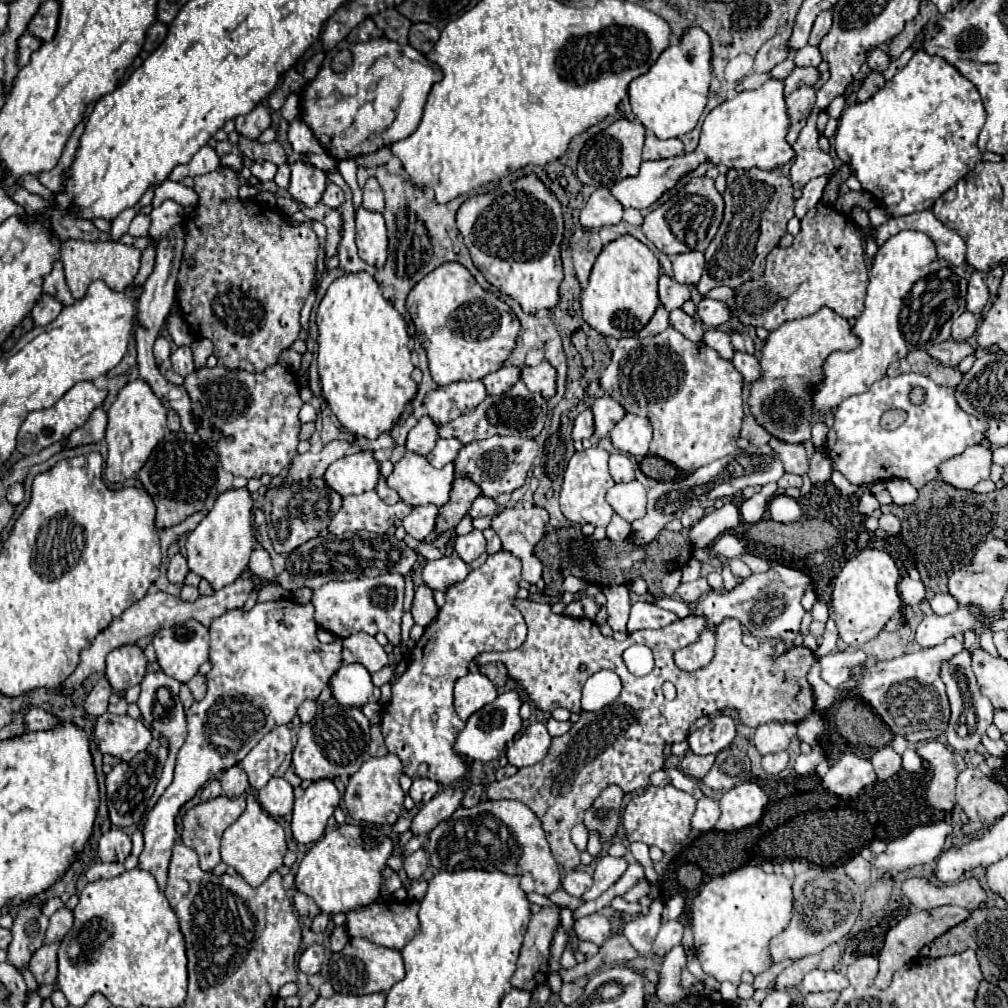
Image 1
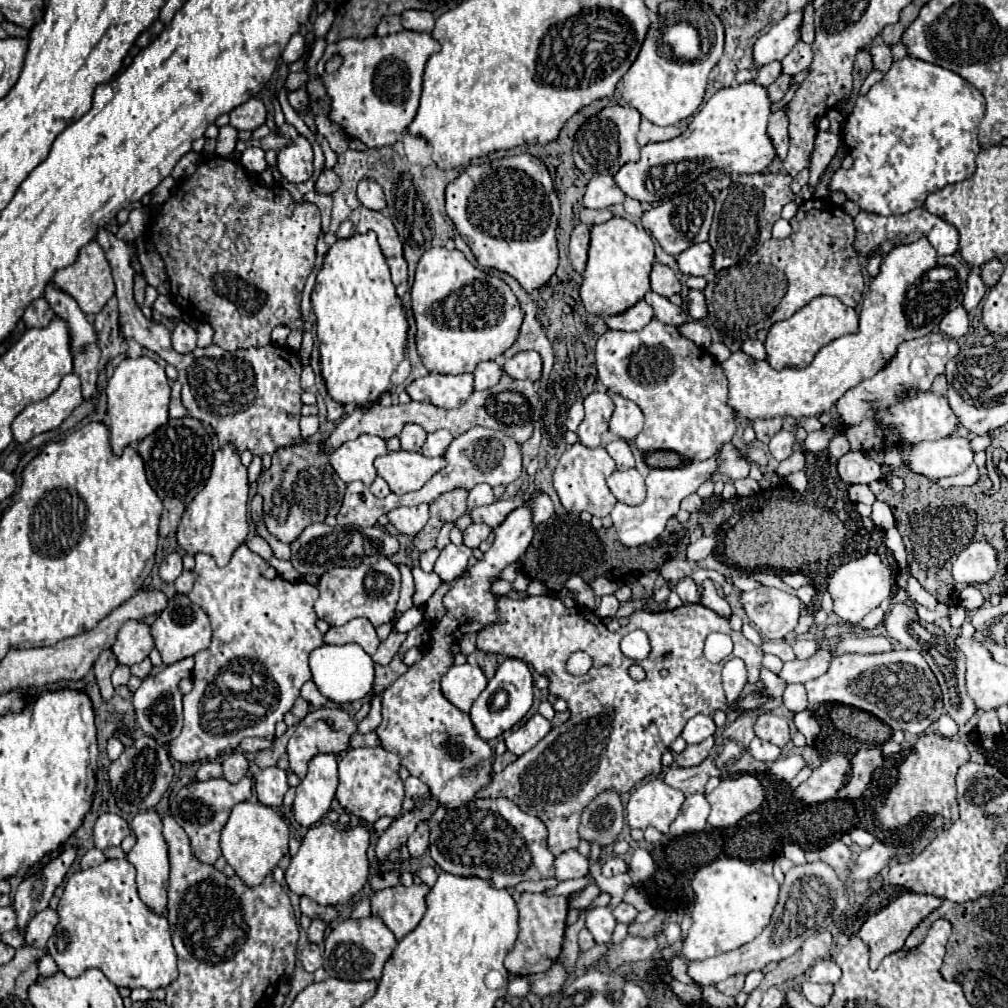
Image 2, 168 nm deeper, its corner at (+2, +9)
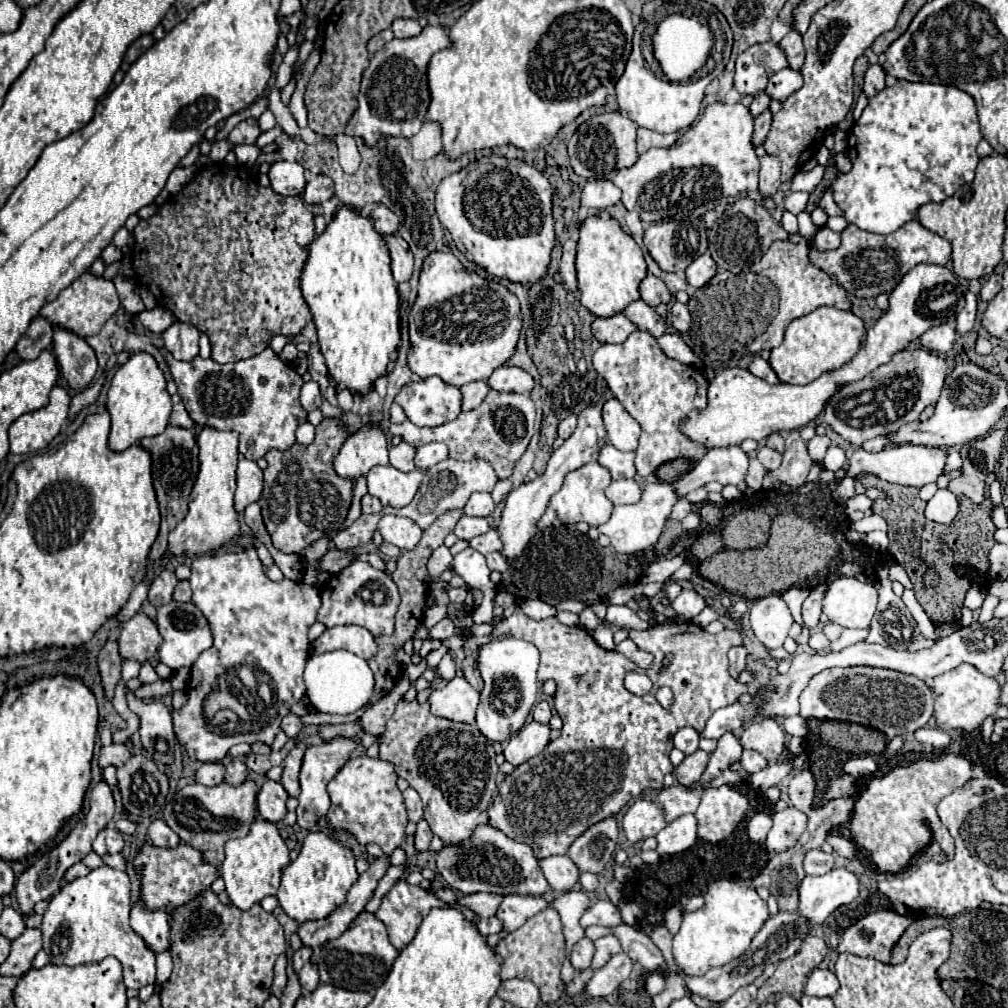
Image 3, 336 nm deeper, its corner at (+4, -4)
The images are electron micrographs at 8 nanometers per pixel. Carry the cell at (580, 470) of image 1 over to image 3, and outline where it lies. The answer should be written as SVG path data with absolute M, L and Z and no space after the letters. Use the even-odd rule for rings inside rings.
M589 462L565 476L565 482L557 494L551 496L549 506L557 512L563 524L587 522L591 526L605 524L613 512L613 502L605 496L605 488L611 484L611 476L605 468L599 468L597 462Z

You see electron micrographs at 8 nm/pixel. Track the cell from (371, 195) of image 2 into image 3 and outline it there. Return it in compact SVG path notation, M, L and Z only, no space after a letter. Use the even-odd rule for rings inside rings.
M377 206L373 212L371 212L371 218L375 220L375 230L383 236L389 236L389 234L395 234L399 230L399 218L385 206Z

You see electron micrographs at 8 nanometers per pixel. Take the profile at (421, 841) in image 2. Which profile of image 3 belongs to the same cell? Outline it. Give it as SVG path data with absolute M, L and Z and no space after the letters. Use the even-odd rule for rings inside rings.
M425 820L417 822L417 832L415 832L415 848L417 848L417 850L421 850L421 852L423 852L423 850L427 850L427 848L429 848L431 838L433 838L433 832L431 832L429 824L427 824Z

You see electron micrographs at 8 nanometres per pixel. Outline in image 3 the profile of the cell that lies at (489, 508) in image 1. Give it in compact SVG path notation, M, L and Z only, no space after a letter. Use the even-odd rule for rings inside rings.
M475 492L467 500L467 504L463 508L463 514L465 516L489 516L493 510L495 510L495 502L493 502L491 494Z

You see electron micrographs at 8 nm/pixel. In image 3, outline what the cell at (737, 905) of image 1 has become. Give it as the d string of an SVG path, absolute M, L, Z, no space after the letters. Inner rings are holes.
M715 880L707 888L703 908L699 908L691 914L685 914L679 932L673 936L673 956L675 956L675 962L677 962L679 970L687 976L703 976L713 966L729 964L731 960L739 958L749 948L751 938L755 936L755 932L759 932L759 928L765 924L767 918L769 918L767 904L759 898L759 894L753 888L741 886L735 880Z

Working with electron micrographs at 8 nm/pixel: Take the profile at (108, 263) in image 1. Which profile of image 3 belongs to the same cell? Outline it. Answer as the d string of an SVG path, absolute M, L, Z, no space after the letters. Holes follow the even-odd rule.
M85 272L71 286L67 286L59 294L57 300L45 304L41 308L41 312L39 312L39 316L49 320L57 328L71 330L79 338L87 338L87 336L99 334L103 324L119 310L119 306L121 304L119 304L119 296L117 296L117 290L115 290L113 282L111 280L103 280L103 278L95 278L91 272Z

